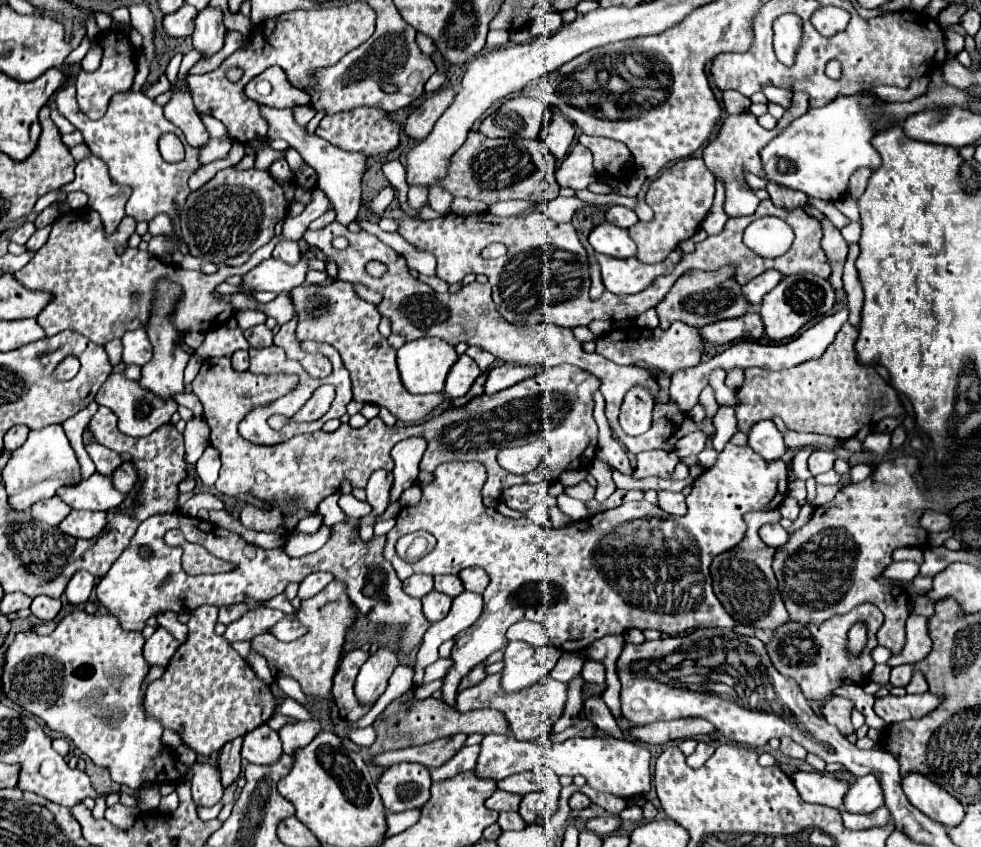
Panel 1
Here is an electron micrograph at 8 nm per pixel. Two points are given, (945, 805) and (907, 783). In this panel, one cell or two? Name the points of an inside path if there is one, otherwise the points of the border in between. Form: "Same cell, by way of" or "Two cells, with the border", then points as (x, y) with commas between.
Same cell, by way of (946, 802)

